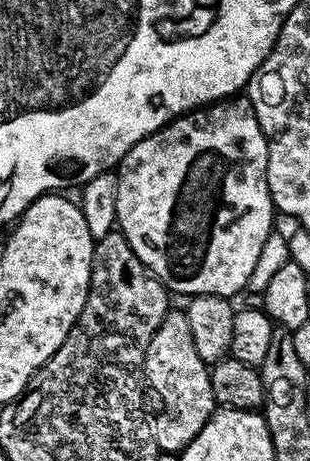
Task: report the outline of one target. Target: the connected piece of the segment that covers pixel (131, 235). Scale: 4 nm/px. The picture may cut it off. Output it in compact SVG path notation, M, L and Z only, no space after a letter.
M231 97L226 101L212 103L186 115L178 116L166 123L162 129L155 131L149 137L137 141L133 149L120 161L117 168L117 217L115 218L118 230L129 241L133 253L156 279L159 279L168 292L175 291L182 297L192 295L221 295L235 297L235 294L246 288L249 273L253 273L253 265L257 265L257 257L261 254L261 245L273 233L273 204L271 194L267 188L267 139L261 133L261 125L255 116L255 110L250 99L246 97Z

